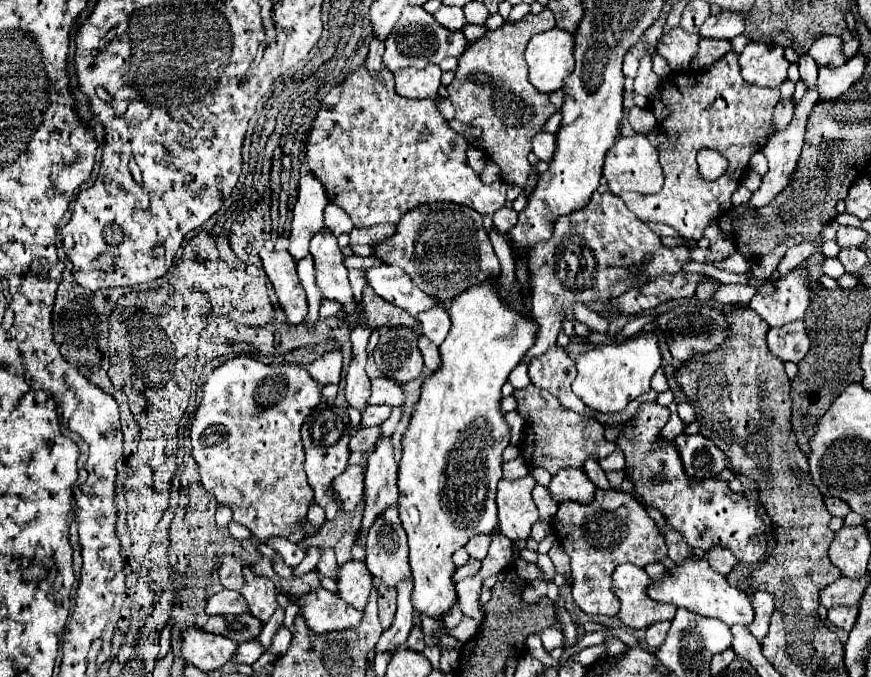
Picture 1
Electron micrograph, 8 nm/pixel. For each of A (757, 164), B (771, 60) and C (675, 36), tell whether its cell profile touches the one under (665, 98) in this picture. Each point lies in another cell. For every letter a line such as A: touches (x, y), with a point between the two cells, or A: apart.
A: touches (750, 157)
B: touches (750, 82)
C: touches (680, 71)

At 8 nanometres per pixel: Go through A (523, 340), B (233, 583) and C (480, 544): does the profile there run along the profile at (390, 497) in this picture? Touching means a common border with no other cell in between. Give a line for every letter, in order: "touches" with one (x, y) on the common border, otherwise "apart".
A: touches (397, 483)
B: apart
C: apart

